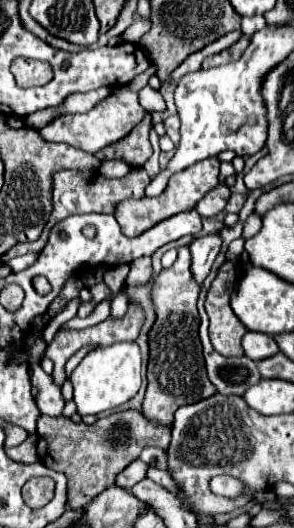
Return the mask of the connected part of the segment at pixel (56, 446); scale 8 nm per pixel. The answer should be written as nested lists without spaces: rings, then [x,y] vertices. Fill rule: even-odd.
[[[125,410],[99,418],[95,424],[75,424],[65,416],[41,416],[37,422],[37,436],[37,452],[43,456],[43,462],[67,476],[67,505],[76,510],[85,507],[105,488],[113,486],[117,474],[137,460],[143,448],[159,446],[165,450],[171,440],[171,428],[149,420],[141,410]]]

